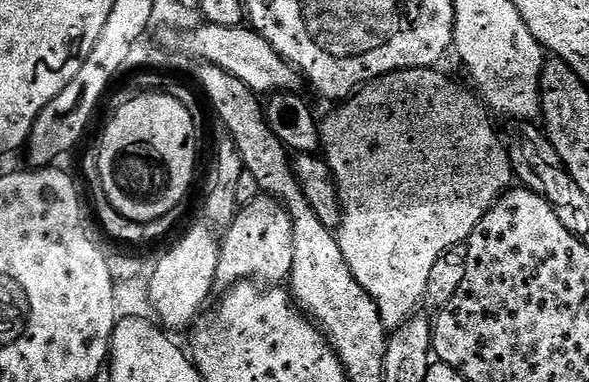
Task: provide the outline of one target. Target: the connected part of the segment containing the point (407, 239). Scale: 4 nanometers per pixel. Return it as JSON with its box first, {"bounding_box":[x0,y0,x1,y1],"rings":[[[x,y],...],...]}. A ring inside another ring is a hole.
{"bounding_box":[320,69,515,330],"rings":[[[405,69],[399,73],[386,73],[368,85],[363,85],[342,105],[330,118],[320,125],[320,149],[324,154],[326,168],[330,172],[338,188],[340,202],[340,220],[336,226],[336,238],[340,251],[354,281],[376,303],[380,319],[387,330],[400,328],[404,322],[410,320],[419,312],[418,304],[430,285],[430,272],[438,265],[438,260],[449,249],[465,246],[467,239],[476,231],[476,223],[484,219],[484,215],[498,202],[498,198],[515,184],[515,176],[510,166],[507,146],[504,141],[494,134],[490,121],[482,117],[482,109],[478,105],[470,105],[470,97],[458,85],[453,85],[444,74],[432,69]]]}

